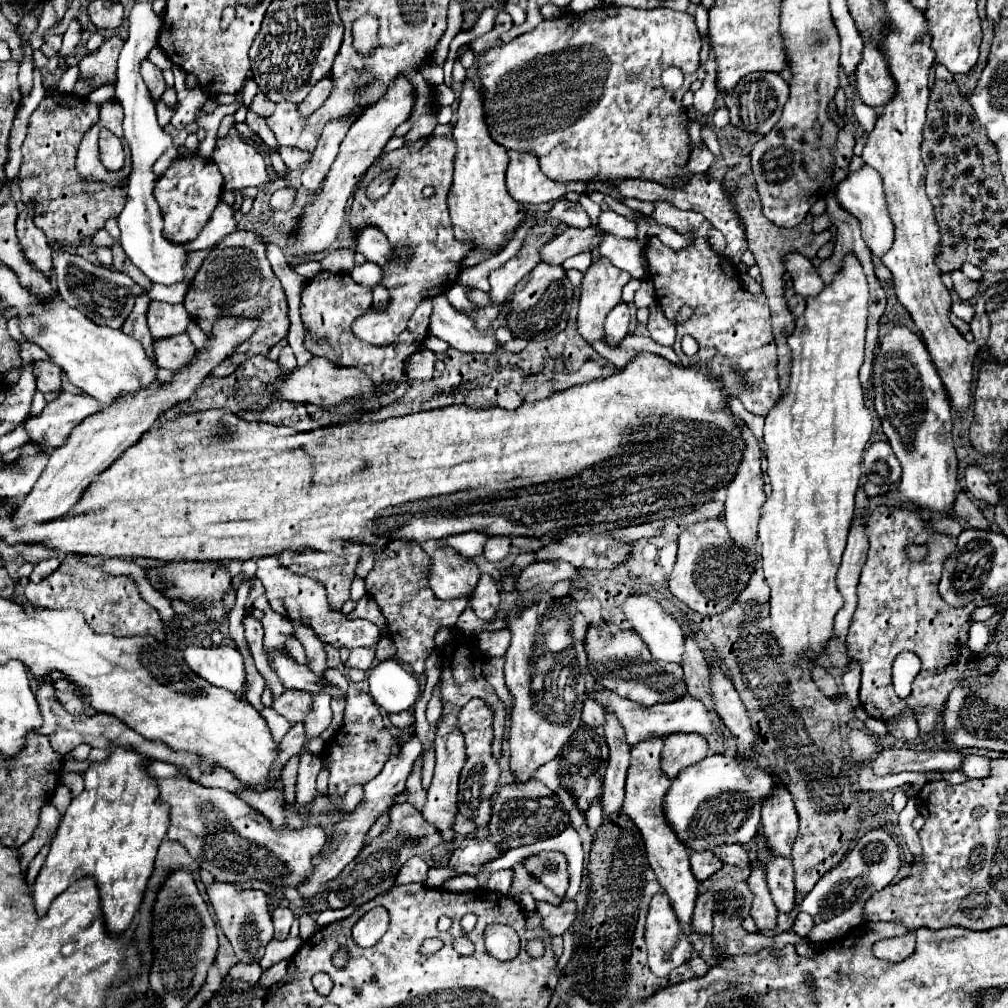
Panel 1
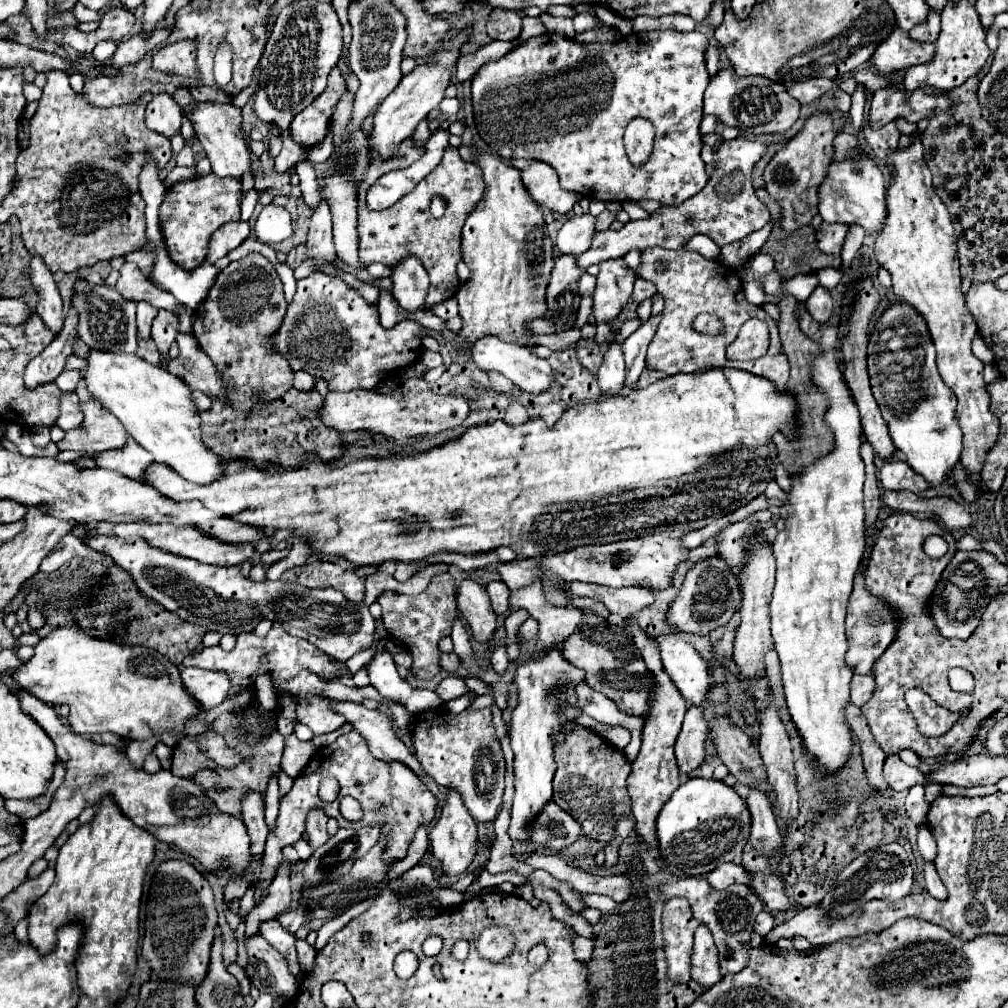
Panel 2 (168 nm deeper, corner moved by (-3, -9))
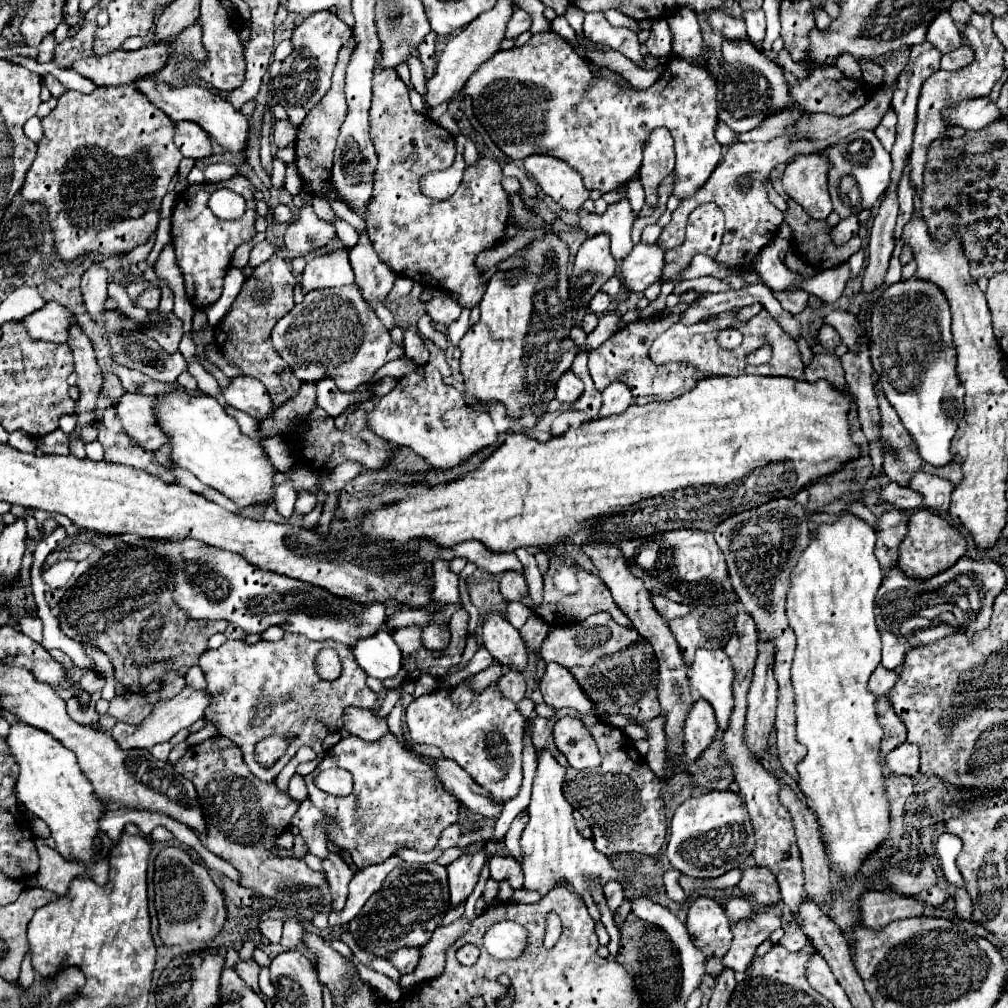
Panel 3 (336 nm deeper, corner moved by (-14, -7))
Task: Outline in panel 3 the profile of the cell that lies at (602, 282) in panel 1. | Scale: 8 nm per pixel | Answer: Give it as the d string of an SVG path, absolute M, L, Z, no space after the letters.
M638 244L624 258L622 278L632 292L644 292L650 284L662 280L662 264L666 250L658 244Z

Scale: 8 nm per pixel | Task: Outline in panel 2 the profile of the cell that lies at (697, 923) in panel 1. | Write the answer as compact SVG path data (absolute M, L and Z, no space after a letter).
M699 924L699 928L695 930L695 944L691 954L691 978L699 982L703 988L709 988L723 978L711 932L703 924Z

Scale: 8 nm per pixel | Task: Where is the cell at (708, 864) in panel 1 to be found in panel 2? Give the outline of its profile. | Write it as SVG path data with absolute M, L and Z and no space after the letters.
M727 862L727 864L715 868L711 874L705 876L705 880L717 890L723 890L723 888L727 888L731 884L737 884L737 882L739 884L749 884L747 882L749 876L747 876L745 868L741 864L735 864L735 862Z

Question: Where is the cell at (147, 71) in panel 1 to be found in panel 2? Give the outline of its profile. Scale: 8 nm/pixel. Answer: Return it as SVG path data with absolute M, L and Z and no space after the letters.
M167 92L153 94L153 100L147 104L147 110L145 110L145 122L147 122L147 128L159 134L165 134L165 136L177 134L181 128L181 110L173 100L173 96Z

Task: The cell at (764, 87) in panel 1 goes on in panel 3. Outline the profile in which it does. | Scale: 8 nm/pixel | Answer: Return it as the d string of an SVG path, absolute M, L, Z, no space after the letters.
M724 40L722 42L722 68L716 78L718 84L718 118L726 122L736 134L756 128L764 118L780 112L792 104L788 84L782 68L764 56L758 46L748 40Z

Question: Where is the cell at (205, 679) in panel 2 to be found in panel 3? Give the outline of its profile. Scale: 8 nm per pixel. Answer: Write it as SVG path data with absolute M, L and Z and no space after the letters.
M186 686L176 698L156 702L156 704L154 704L154 710L150 712L150 716L148 716L146 720L142 720L140 724L130 726L130 724L118 722L118 724L112 728L112 738L116 740L116 744L118 744L122 750L130 750L130 748L150 750L154 744L158 744L158 742L168 742L176 732L180 732L182 728L190 728L196 720L204 718L204 712L206 712L208 706L210 706L210 696L208 696L206 690L194 690L194 688Z

